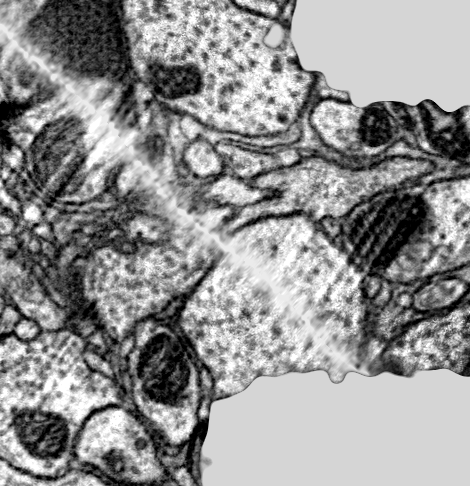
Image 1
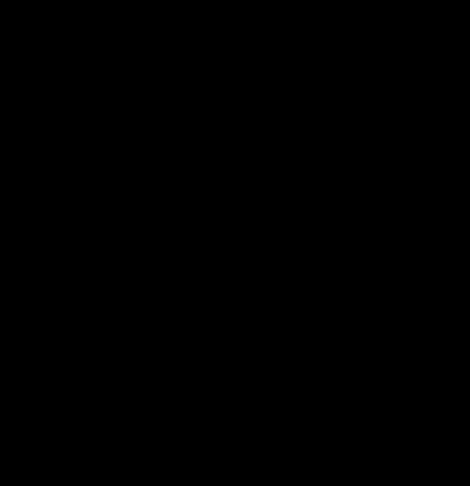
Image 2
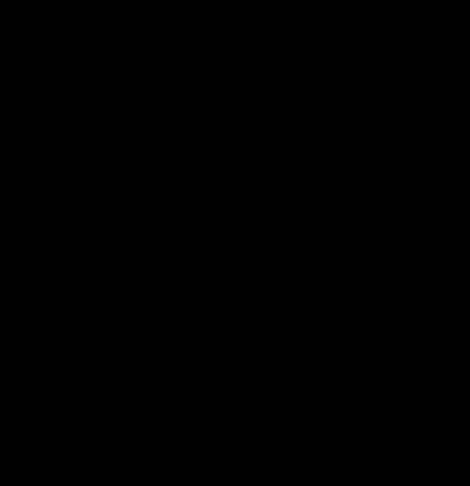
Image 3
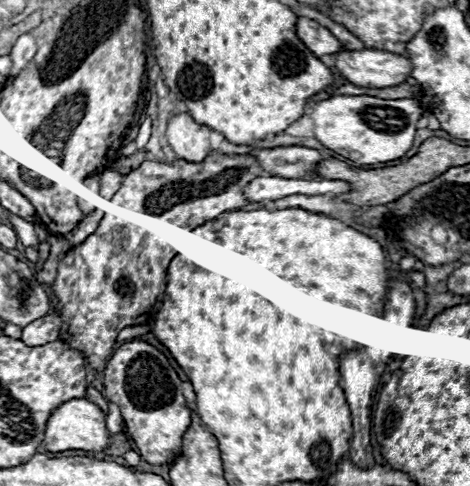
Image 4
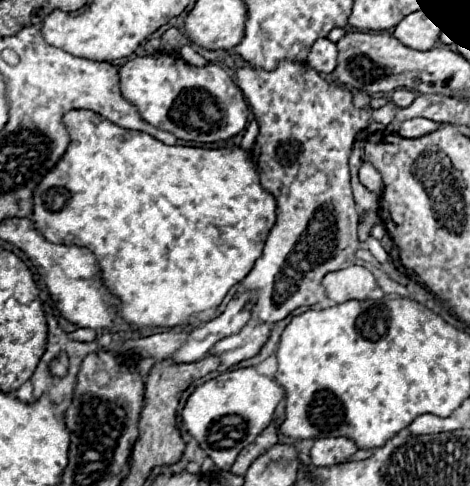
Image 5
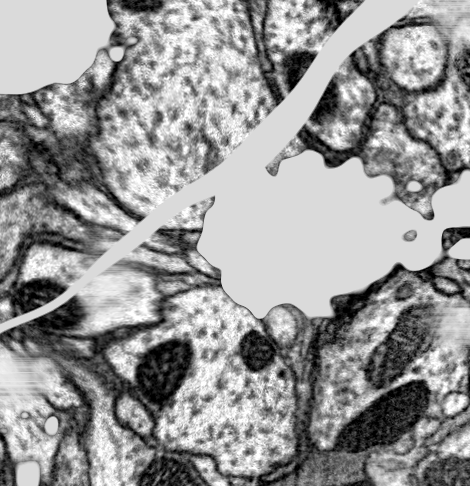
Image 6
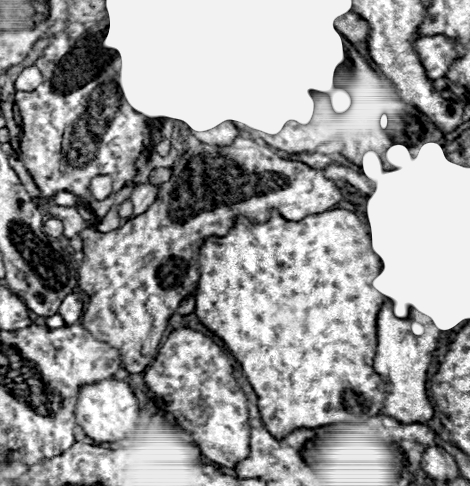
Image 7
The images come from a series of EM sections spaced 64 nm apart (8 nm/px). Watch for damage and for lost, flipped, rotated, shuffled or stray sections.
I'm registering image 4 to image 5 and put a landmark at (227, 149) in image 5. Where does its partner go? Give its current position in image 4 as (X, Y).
(159, 339)

